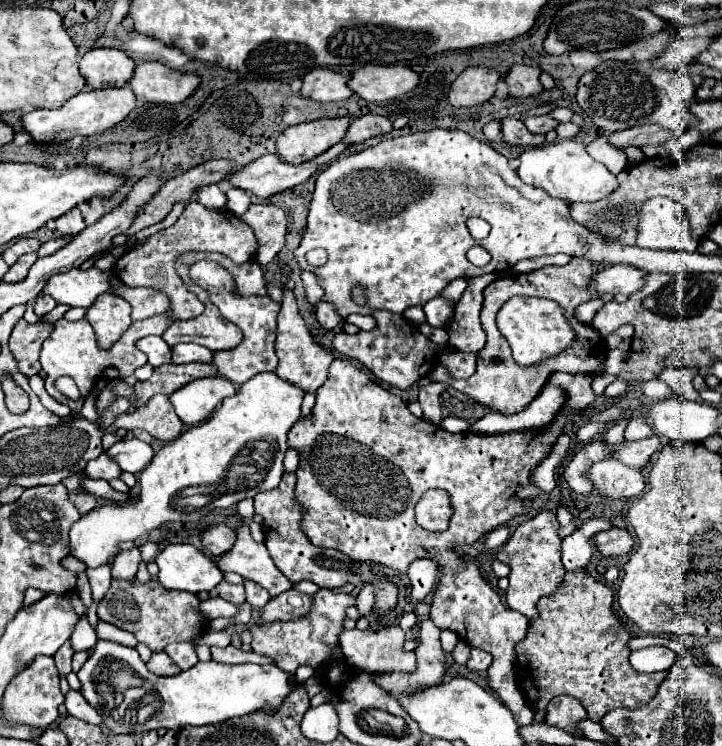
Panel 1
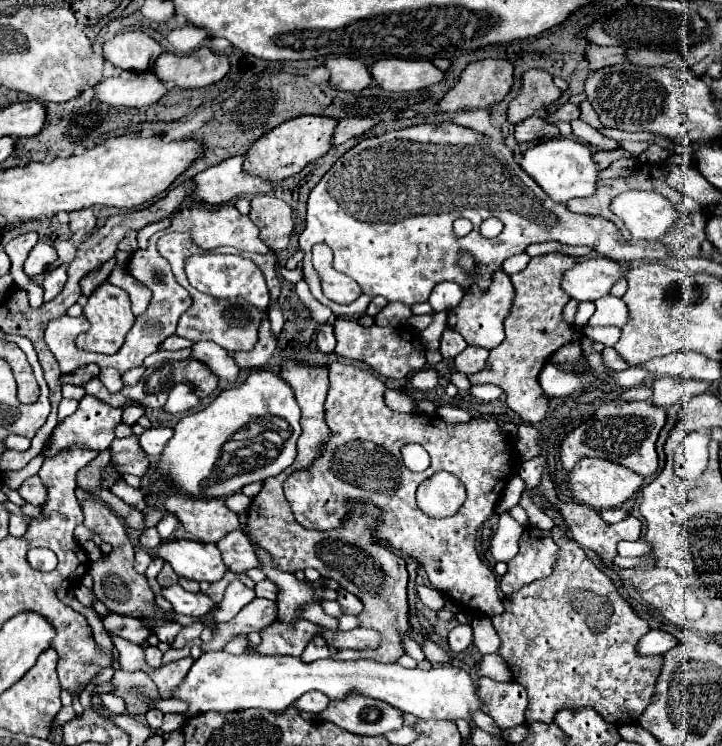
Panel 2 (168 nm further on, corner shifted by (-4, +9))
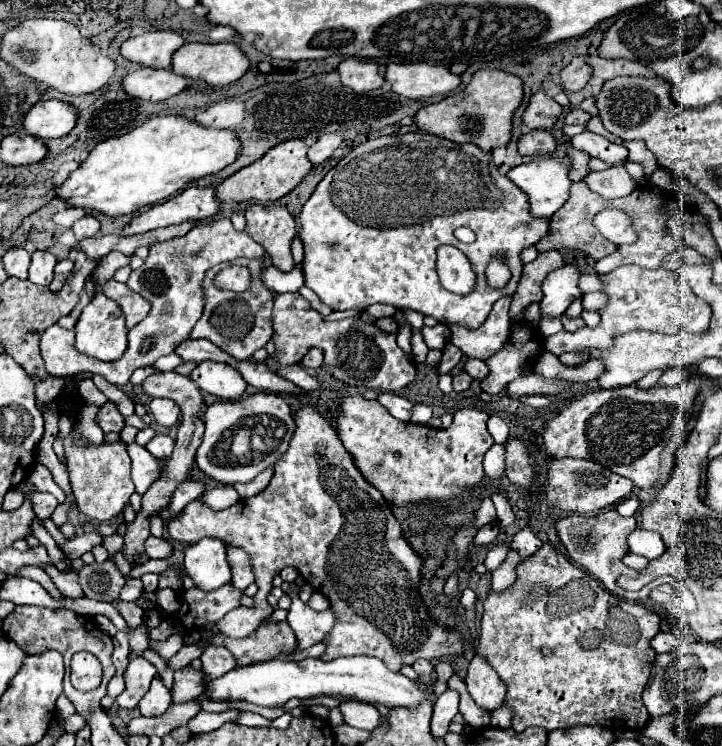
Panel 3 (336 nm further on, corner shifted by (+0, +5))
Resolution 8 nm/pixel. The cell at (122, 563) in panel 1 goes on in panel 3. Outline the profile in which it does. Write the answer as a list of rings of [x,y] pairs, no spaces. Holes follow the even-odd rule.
[[[149,535],[147,541],[145,541],[145,553],[151,557],[151,559],[159,559],[159,557],[169,557],[171,555],[171,545],[169,541],[165,539],[159,539],[159,537],[153,537]]]

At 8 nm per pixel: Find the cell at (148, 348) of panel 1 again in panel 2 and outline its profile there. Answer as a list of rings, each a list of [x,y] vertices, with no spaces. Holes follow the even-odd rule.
[[[171,335],[169,339],[165,339],[165,343],[161,345],[161,349],[165,351],[179,351],[179,349],[185,349],[185,347],[191,347],[193,343],[189,339],[181,339],[177,335]]]

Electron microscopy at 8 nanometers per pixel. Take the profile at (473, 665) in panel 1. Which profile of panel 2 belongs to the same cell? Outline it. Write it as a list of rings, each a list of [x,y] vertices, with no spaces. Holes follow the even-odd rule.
[[[477,615],[471,623],[475,645],[481,653],[495,653],[499,649],[499,637],[491,625],[489,615]]]

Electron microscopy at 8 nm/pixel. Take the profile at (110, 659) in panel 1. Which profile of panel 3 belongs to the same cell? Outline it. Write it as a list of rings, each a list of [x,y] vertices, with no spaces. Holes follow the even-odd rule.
[[[339,657],[335,661],[321,659],[271,659],[259,661],[245,667],[235,667],[221,677],[205,675],[205,695],[211,701],[229,701],[229,703],[253,703],[259,707],[283,707],[289,699],[309,699],[309,697],[343,697],[371,705],[385,707],[415,707],[421,701],[435,701],[437,695],[433,691],[425,691],[417,685],[417,681],[405,677],[403,673],[395,673],[387,669],[387,665],[375,657]]]

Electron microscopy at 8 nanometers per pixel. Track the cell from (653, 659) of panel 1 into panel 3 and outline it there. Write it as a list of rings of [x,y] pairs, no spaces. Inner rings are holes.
[[[657,633],[653,639],[651,639],[651,647],[655,653],[667,653],[667,651],[673,651],[677,645],[677,637],[673,633]]]

